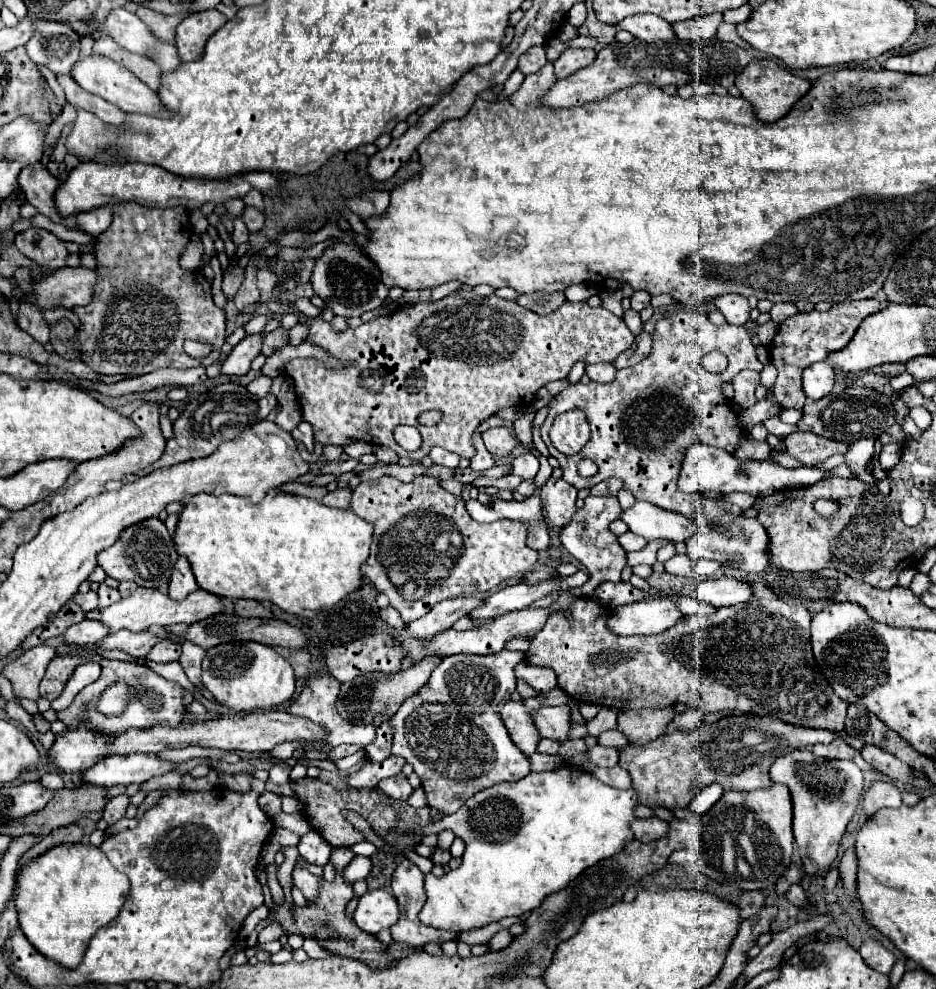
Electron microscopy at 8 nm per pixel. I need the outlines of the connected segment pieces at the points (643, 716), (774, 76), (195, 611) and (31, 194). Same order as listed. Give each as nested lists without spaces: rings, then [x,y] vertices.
[[[635,709],[619,711],[617,729],[627,735],[629,745],[645,745],[663,735],[667,723],[675,717],[675,709]]]
[[[773,59],[751,61],[743,69],[743,73],[739,73],[735,85],[739,87],[741,95],[755,107],[755,113],[761,121],[777,121],[781,117],[785,117],[793,109],[793,105],[811,89],[809,81],[791,75],[787,69],[779,67]]]
[[[139,587],[131,597],[127,599],[121,599],[117,601],[115,605],[109,605],[107,609],[101,609],[101,623],[105,623],[111,633],[113,631],[119,631],[119,629],[131,629],[131,631],[147,631],[151,625],[161,625],[161,627],[167,627],[167,625],[175,625],[175,623],[185,623],[185,625],[193,625],[193,623],[199,623],[203,619],[209,619],[213,615],[219,615],[223,613],[225,605],[223,601],[217,597],[217,595],[211,595],[209,591],[195,591],[191,593],[187,599],[183,601],[175,601],[171,599],[169,595],[163,595],[161,591],[157,589],[147,589],[147,587]]]
[[[35,163],[35,165],[27,165],[19,177],[17,177],[17,183],[19,187],[23,189],[27,201],[31,205],[37,207],[39,213],[43,213],[45,217],[49,217],[53,223],[59,223],[59,225],[67,225],[67,227],[77,227],[75,225],[75,215],[73,217],[67,217],[67,219],[61,219],[55,211],[55,205],[53,205],[53,193],[55,189],[59,187],[59,181],[47,171],[47,167],[43,163]]]

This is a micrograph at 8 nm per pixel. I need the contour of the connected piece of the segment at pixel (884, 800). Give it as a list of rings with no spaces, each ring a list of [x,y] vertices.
[[[875,781],[863,799],[863,809],[867,815],[873,815],[881,807],[899,807],[901,805],[901,793],[895,783],[891,781]]]

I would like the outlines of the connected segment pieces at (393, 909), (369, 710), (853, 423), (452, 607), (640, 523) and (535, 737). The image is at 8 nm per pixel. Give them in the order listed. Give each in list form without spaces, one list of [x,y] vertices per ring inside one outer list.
[[[383,889],[367,891],[359,897],[353,921],[367,933],[379,933],[381,929],[391,927],[399,919],[399,907],[393,895]]]
[[[429,655],[397,673],[367,673],[359,675],[357,679],[341,685],[341,701],[337,703],[337,709],[341,717],[353,725],[373,725],[377,715],[383,715],[385,719],[391,719],[397,709],[403,705],[405,699],[415,695],[429,679],[431,671],[441,663],[439,655]]]
[[[845,391],[841,395],[827,395],[819,401],[807,403],[803,407],[803,417],[797,427],[799,427],[799,431],[811,431],[811,433],[827,437],[827,439],[855,443],[857,439],[865,439],[865,437],[877,439],[893,423],[895,423],[895,409],[893,409],[891,397],[887,397],[879,391],[869,391],[867,395]]]
[[[455,597],[437,603],[425,617],[407,625],[409,633],[415,637],[433,637],[455,625],[457,619],[469,615],[473,609],[481,607],[485,601],[477,597]]]
[[[637,501],[631,509],[623,511],[621,519],[627,523],[629,531],[645,537],[647,541],[667,539],[677,543],[691,539],[697,531],[697,523],[693,519],[643,501]]]
[[[509,701],[501,709],[501,717],[505,721],[505,727],[523,753],[533,755],[537,751],[537,743],[541,739],[535,723],[533,723],[533,711],[527,709],[523,703]]]

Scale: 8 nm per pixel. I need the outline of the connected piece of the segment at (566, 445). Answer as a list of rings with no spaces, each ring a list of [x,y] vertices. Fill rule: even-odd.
[[[580,409],[569,410],[559,415],[550,429],[553,447],[563,455],[577,454],[591,439],[587,415]]]

